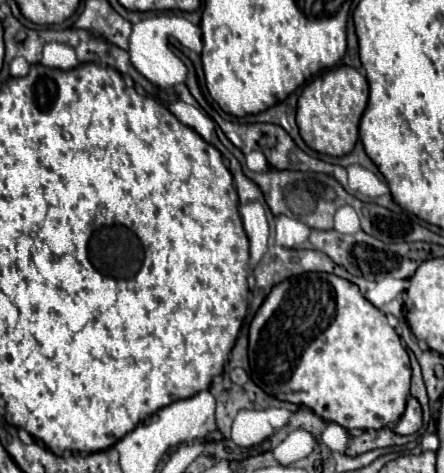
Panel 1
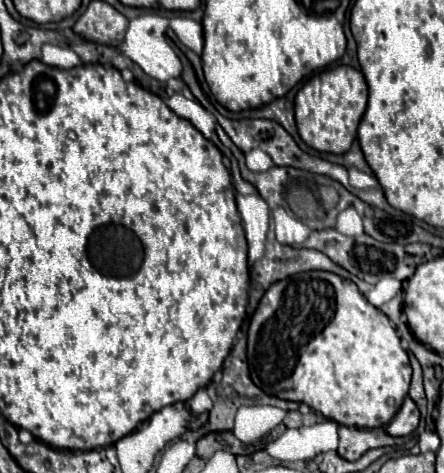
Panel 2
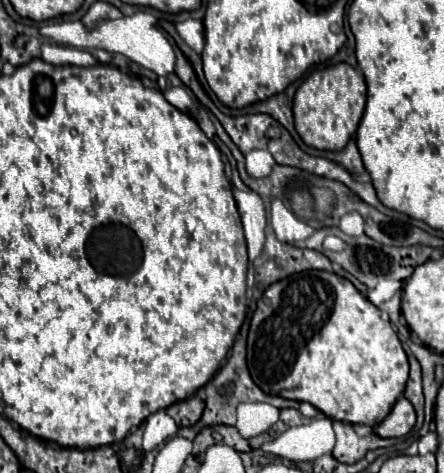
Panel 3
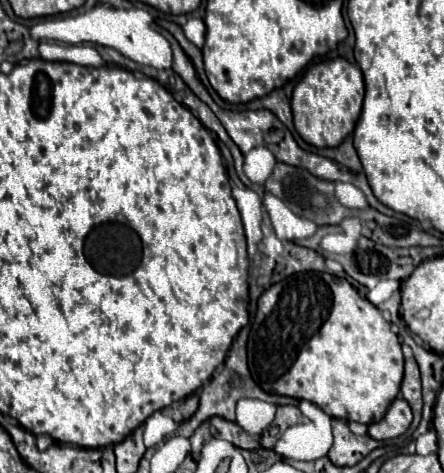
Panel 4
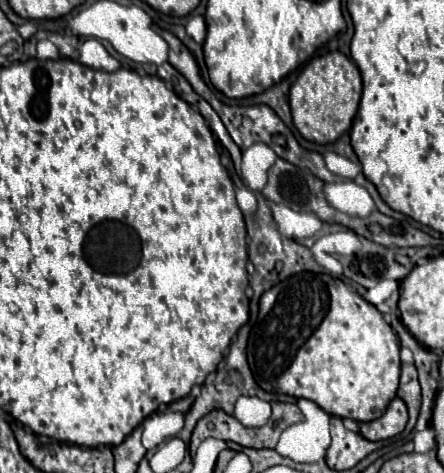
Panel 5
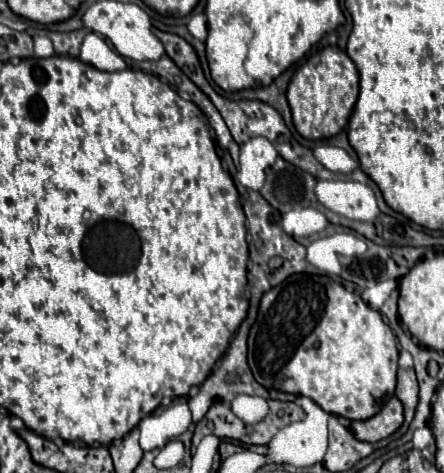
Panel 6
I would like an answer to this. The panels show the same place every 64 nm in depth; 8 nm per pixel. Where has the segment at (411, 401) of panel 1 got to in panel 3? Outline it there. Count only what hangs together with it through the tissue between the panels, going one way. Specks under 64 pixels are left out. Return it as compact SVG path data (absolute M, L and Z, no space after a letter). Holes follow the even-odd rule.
M400 396L394 408L390 410L390 414L380 424L374 426L374 434L378 434L380 438L398 438L408 434L414 422L416 422L416 414L412 404L404 396Z

